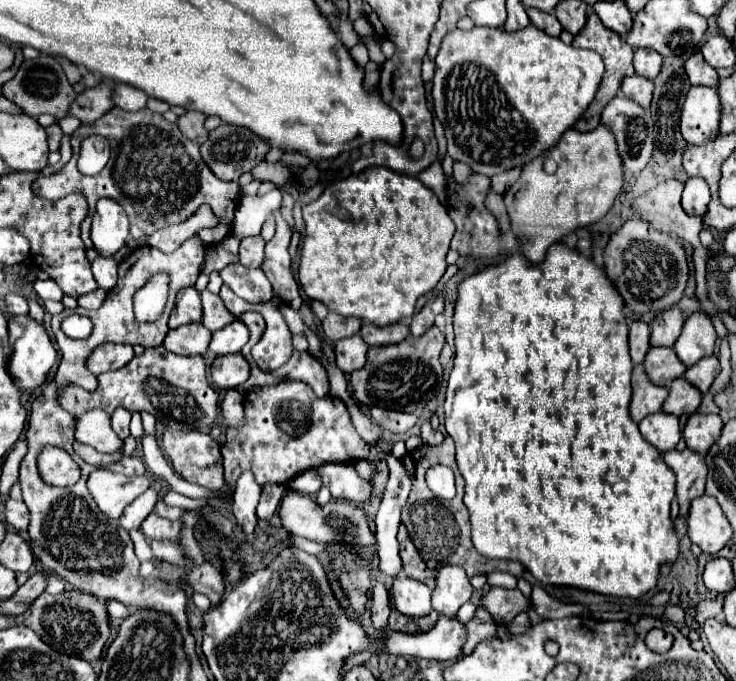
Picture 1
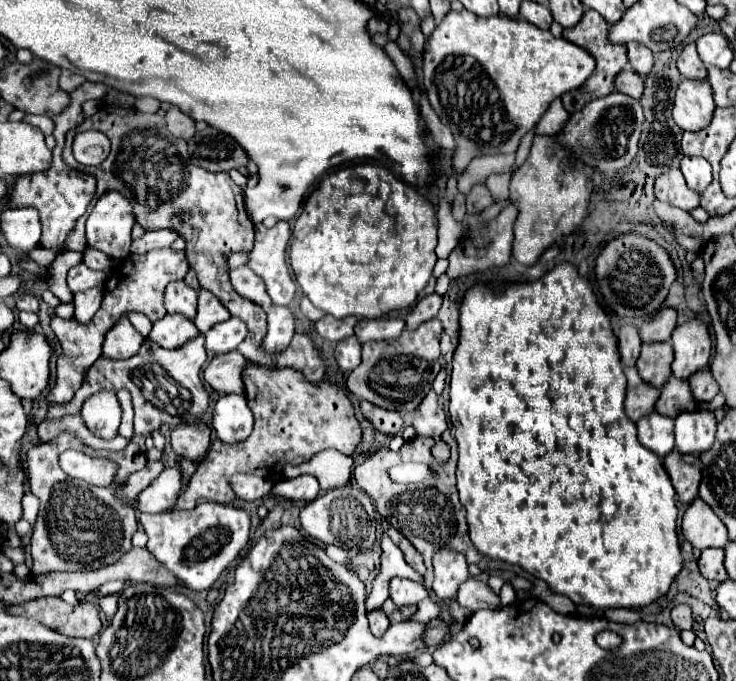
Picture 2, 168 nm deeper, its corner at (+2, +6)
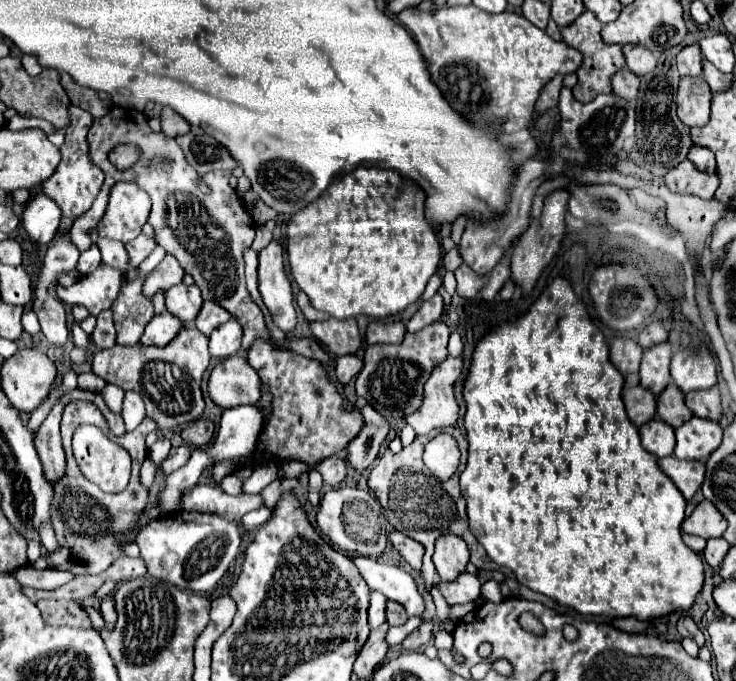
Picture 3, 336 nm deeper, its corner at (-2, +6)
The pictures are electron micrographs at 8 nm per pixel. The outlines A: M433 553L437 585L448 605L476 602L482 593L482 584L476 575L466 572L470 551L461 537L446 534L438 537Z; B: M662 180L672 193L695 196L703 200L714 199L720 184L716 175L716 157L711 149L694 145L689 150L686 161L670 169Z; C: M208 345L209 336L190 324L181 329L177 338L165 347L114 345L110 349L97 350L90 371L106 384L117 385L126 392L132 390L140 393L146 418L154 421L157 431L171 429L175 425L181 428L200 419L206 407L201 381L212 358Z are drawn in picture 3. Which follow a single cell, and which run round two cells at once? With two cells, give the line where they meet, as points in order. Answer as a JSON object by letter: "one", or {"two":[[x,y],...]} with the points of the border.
{"A":{"two":[[466,572],[462,572],[449,581],[438,579]]},"B":{"two":[[686,160],[701,171],[715,173]]},"C":"one"}

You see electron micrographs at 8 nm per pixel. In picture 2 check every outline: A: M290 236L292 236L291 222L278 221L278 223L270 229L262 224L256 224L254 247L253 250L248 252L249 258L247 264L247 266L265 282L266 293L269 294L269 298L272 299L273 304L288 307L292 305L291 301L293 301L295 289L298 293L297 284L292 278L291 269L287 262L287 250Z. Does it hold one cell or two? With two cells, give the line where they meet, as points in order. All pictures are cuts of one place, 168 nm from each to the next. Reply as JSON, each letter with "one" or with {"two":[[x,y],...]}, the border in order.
{"A":"one"}

